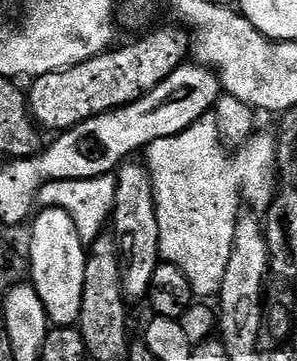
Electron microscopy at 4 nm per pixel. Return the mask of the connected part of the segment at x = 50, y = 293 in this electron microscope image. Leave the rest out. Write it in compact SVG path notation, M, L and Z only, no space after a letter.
M60 207L42 208L34 216L30 227L30 282L45 305L48 320L56 328L74 327L78 324L81 313L81 297L85 285L85 261L87 260L88 248L77 233L77 225L73 225L73 217L69 217L69 213L65 213L65 209Z

